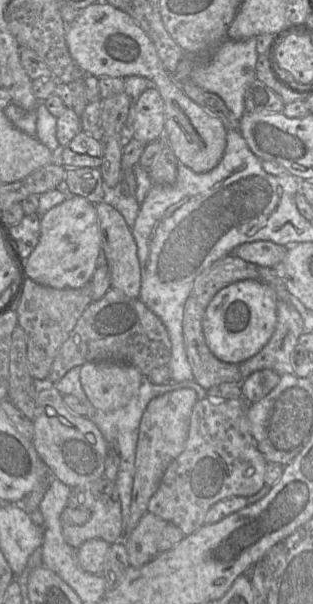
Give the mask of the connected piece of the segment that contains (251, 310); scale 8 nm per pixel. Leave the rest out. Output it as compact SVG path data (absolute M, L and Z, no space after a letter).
M261 280L235 282L220 290L209 303L203 318L203 332L210 351L219 360L240 364L258 354L269 342L277 324L274 289Z

